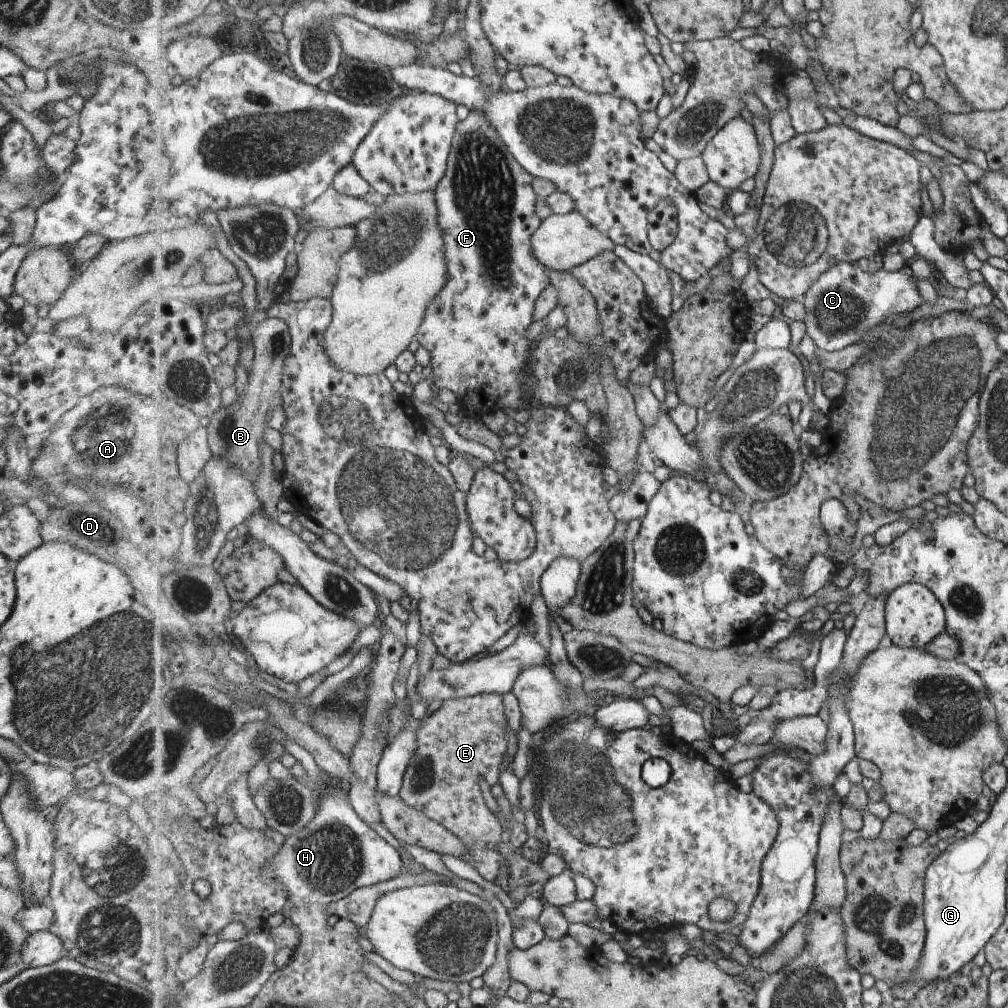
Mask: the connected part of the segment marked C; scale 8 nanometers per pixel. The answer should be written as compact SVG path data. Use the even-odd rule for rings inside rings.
M839 263L820 276L800 300L805 306L807 334L817 347L827 351L857 344L875 325L889 317L911 312L926 302L919 285L906 269L893 272L881 269L870 273L859 268L859 264Z

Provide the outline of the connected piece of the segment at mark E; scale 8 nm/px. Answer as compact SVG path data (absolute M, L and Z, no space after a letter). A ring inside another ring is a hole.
M487 693L443 702L440 709L425 718L416 733L417 750L409 761L398 796L409 806L423 811L431 820L456 834L467 848L467 852L459 858L473 866L485 880L497 880L501 864L506 863L498 849L501 834L504 834L503 827L495 814L487 808L479 780L482 776L490 786L500 782L500 766L507 752L507 715L505 716L503 698L497 693Z

